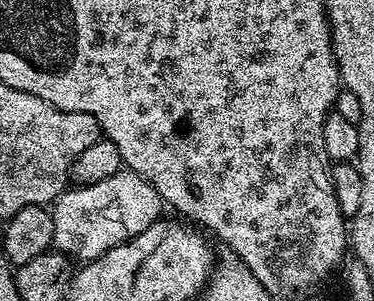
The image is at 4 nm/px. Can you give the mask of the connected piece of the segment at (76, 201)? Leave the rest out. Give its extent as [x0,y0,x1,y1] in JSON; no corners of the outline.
[52,169,164,264]

